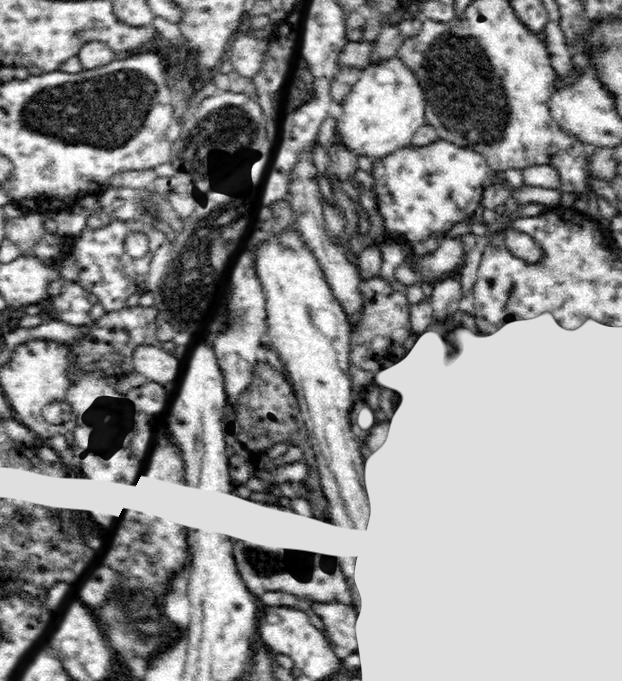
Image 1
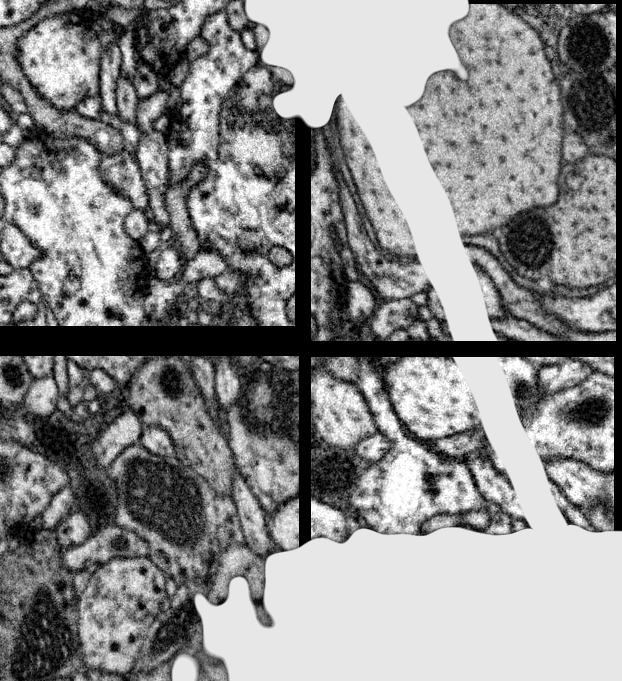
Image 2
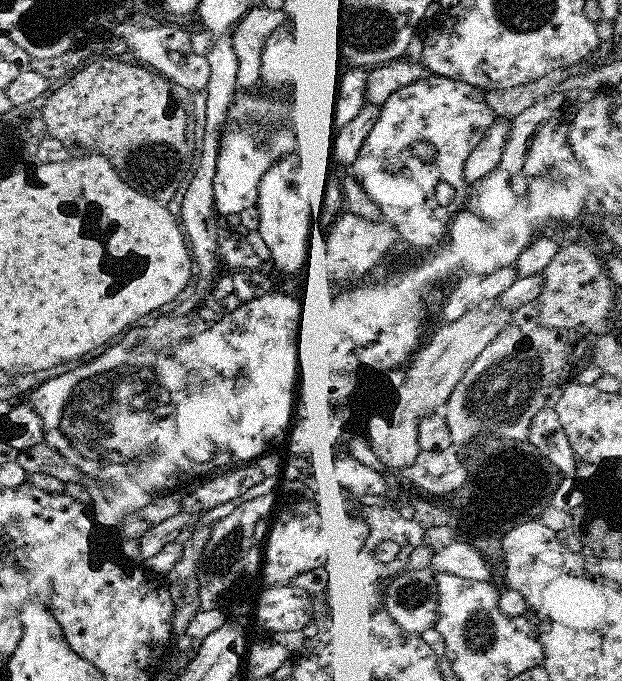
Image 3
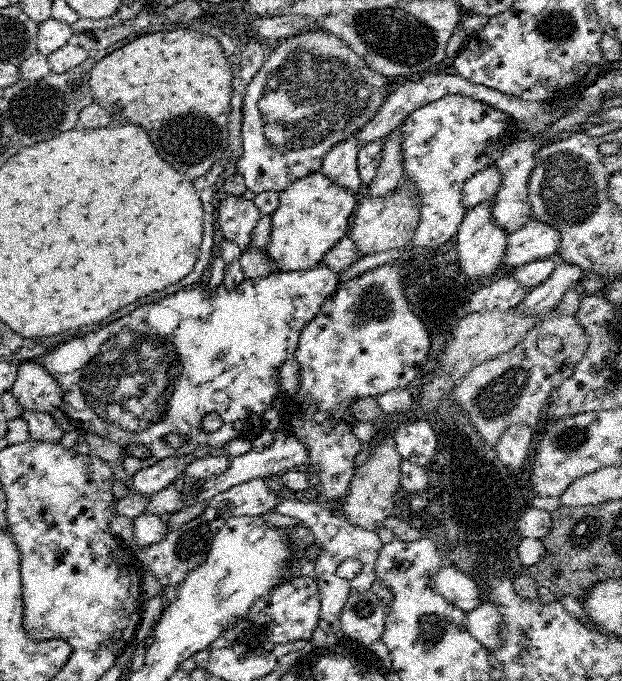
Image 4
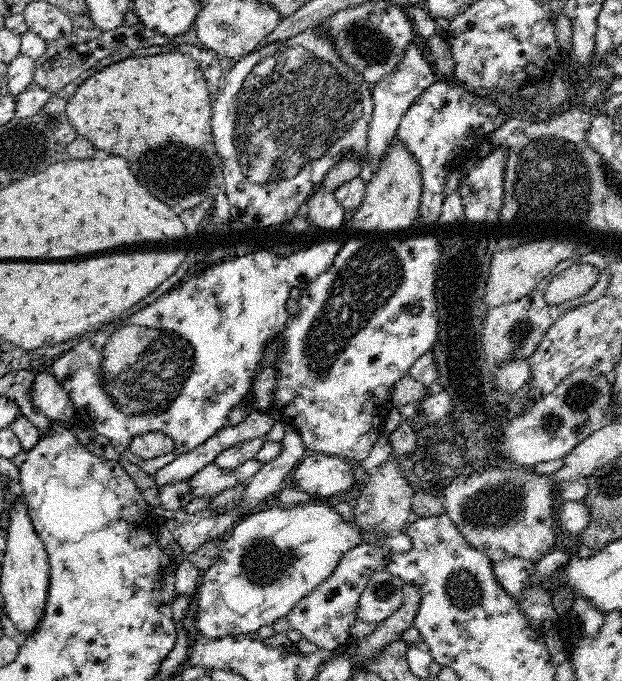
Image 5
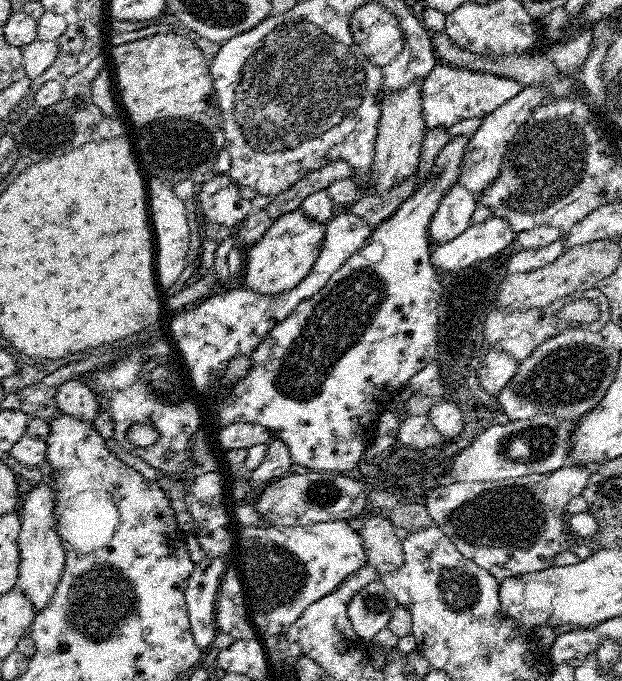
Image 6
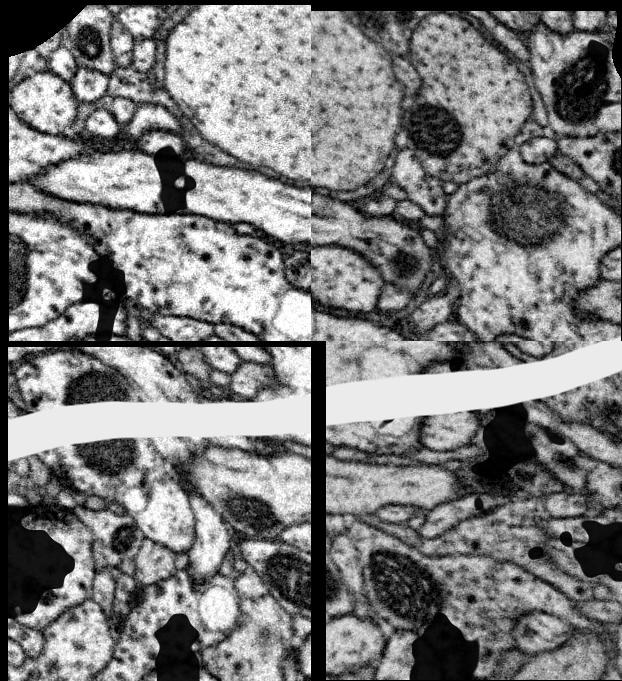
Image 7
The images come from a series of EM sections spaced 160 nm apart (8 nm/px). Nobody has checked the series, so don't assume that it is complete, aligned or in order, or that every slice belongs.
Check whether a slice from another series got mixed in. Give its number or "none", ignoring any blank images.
1

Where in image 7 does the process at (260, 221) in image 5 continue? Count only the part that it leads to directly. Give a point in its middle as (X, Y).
(524, 240)

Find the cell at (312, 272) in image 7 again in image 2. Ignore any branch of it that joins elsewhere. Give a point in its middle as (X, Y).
(436, 395)

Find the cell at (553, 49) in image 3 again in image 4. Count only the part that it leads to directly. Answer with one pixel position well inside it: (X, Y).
(544, 49)

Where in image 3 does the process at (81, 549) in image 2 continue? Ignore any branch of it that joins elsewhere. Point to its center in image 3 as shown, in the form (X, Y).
(546, 434)

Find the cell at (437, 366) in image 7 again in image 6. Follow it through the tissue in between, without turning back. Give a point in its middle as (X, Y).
(480, 242)

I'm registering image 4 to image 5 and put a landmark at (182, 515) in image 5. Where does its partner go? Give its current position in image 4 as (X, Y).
(164, 513)

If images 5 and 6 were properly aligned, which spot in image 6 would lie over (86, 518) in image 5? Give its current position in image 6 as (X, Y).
(100, 525)

